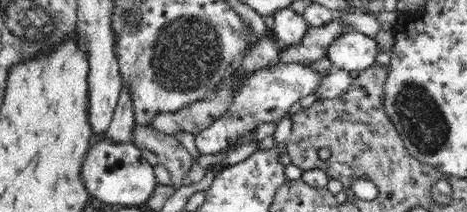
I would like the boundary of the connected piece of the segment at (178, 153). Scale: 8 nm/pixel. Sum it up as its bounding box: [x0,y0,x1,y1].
[133,126,193,189]

